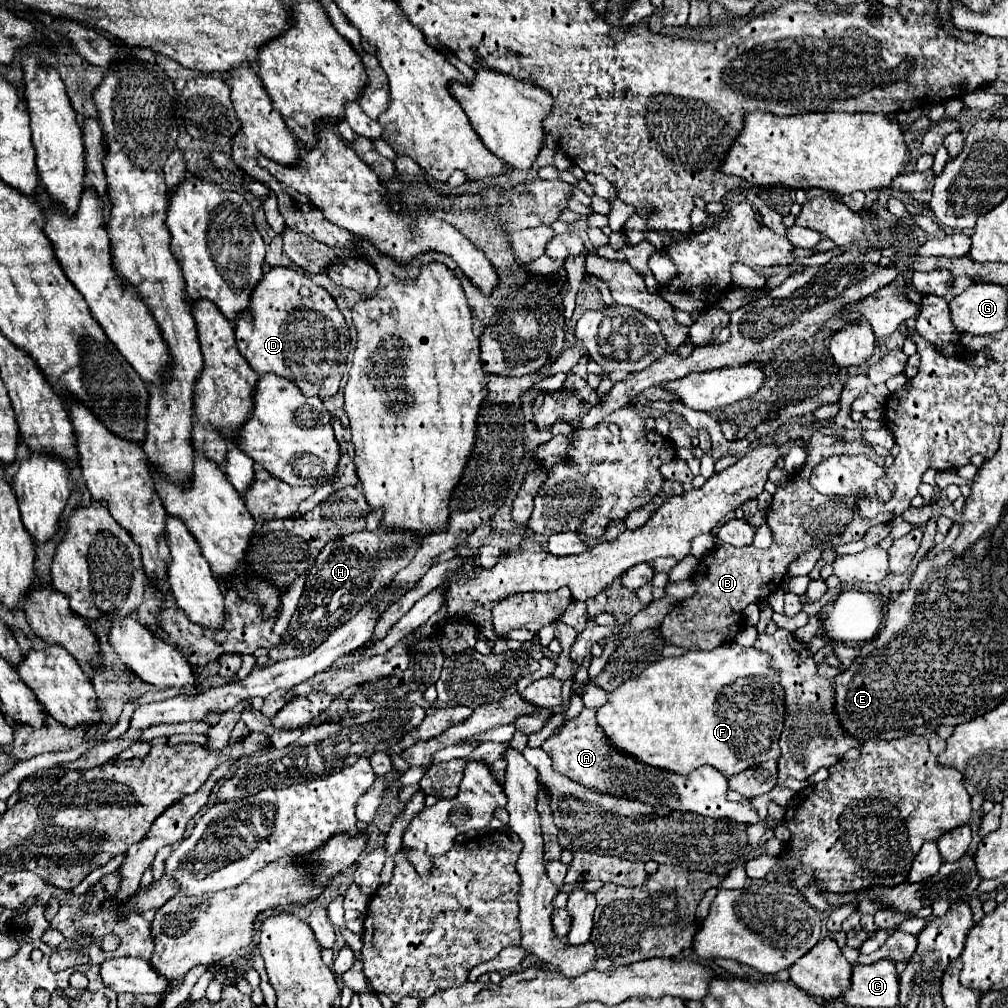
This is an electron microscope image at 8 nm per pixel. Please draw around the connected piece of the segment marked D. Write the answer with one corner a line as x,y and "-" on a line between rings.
270,267
264,273
264,279
260,279
260,283
256,285
256,291
252,291
252,299
248,307
250,305
252,311
248,311
248,315
240,315
240,319
236,319
234,323
238,351
246,357
250,367
258,375
276,373
292,381
308,397
312,395
318,395
320,399
332,397
340,389
342,375
348,367
348,351
350,351
348,325
332,295
326,289
312,283
310,277
304,275
302,271
288,269
288,267

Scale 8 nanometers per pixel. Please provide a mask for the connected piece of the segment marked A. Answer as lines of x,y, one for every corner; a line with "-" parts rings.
584,707
582,713
574,719
568,719
560,733
550,735
544,743
544,751
550,755
554,763
554,771
570,777
572,781
596,789
600,793
632,799
640,803
648,803
650,807
672,807
678,811
690,811
704,817
730,817
738,823
758,823
758,815
754,807
744,803
730,803
726,799
726,781
720,771
714,767
698,767
688,775
676,775
674,771
660,771
658,767
648,767
632,755
624,755
624,751
616,751
612,743
608,743
606,735
602,735
600,725
596,723
596,709

